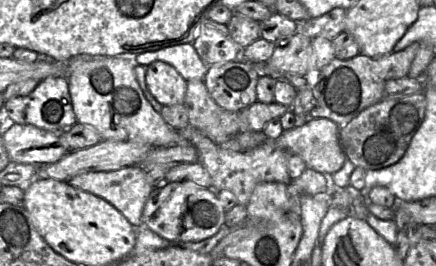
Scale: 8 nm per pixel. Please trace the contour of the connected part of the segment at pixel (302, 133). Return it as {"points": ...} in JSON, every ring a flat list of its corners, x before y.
{"points":[[308,118,272,141,299,155,307,168,333,175,347,159,339,141,339,130,340,126,330,119]]}

